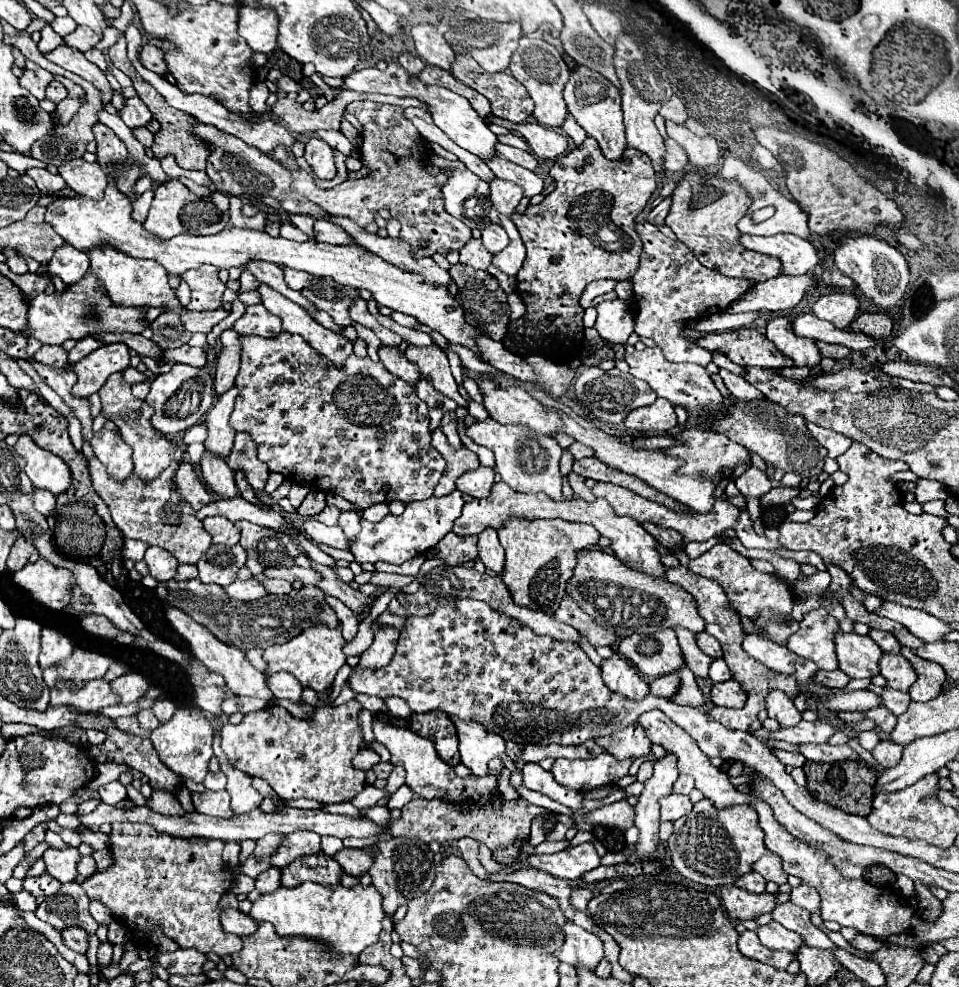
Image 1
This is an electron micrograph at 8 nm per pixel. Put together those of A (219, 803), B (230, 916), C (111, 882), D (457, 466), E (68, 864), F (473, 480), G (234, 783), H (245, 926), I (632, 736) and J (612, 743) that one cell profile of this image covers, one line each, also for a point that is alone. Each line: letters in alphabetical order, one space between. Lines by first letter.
A
B H
C
D
E
F
G
I J

